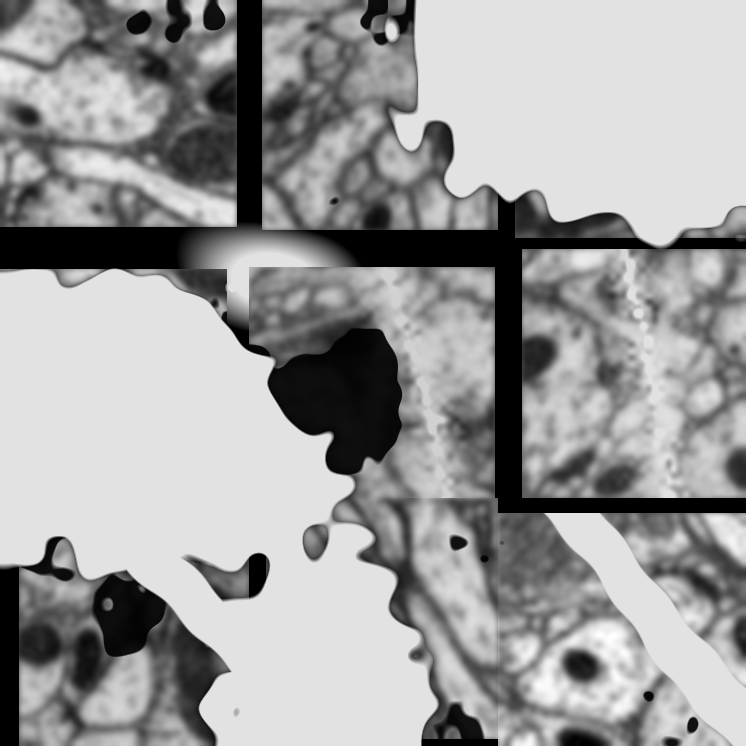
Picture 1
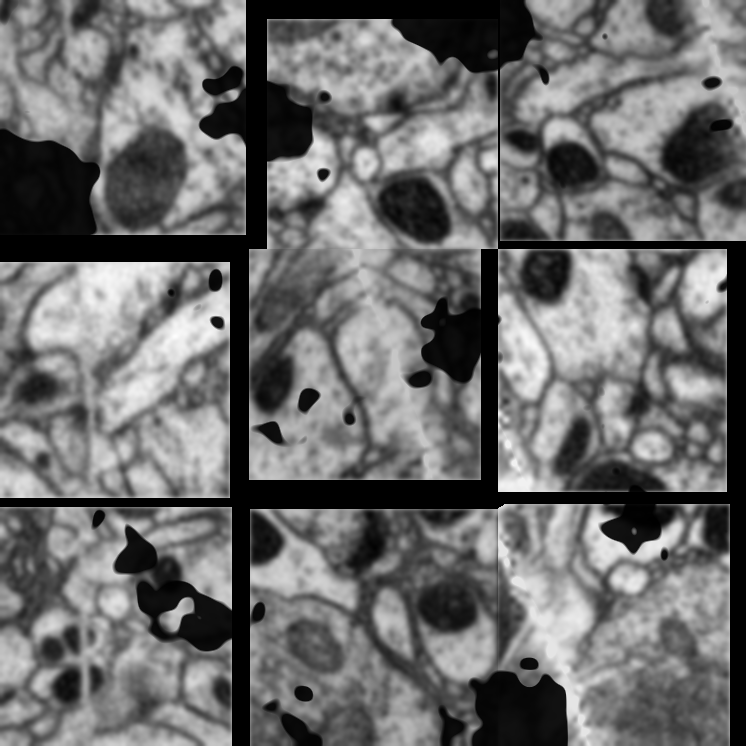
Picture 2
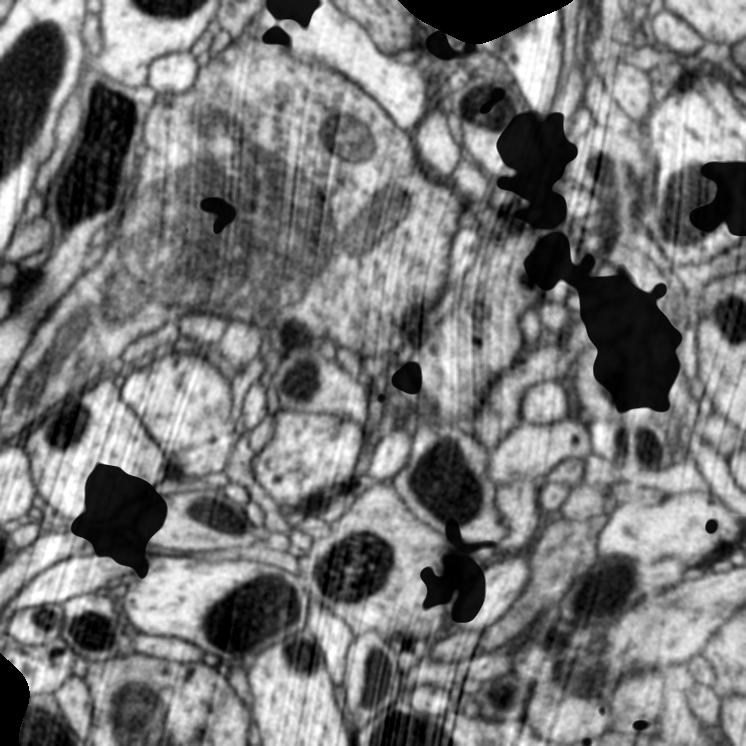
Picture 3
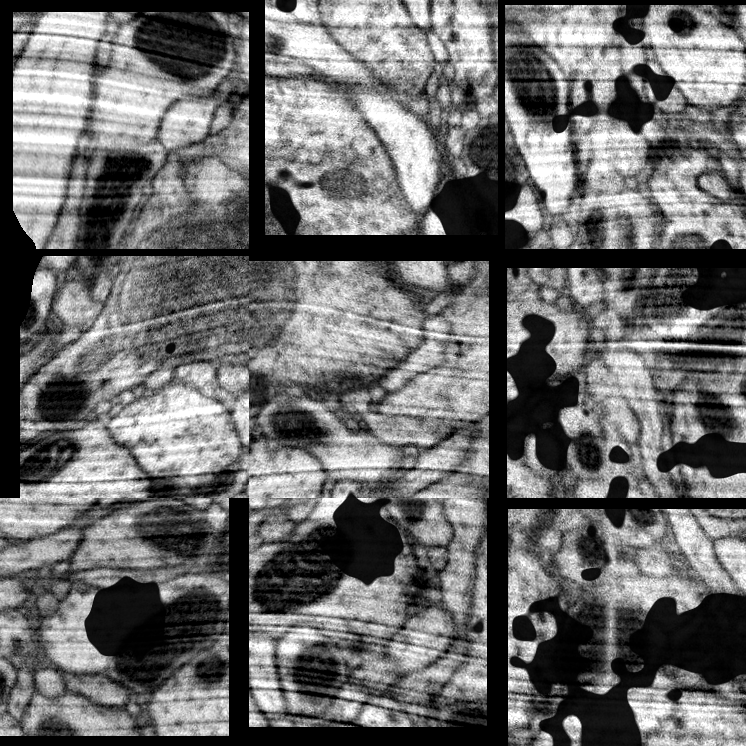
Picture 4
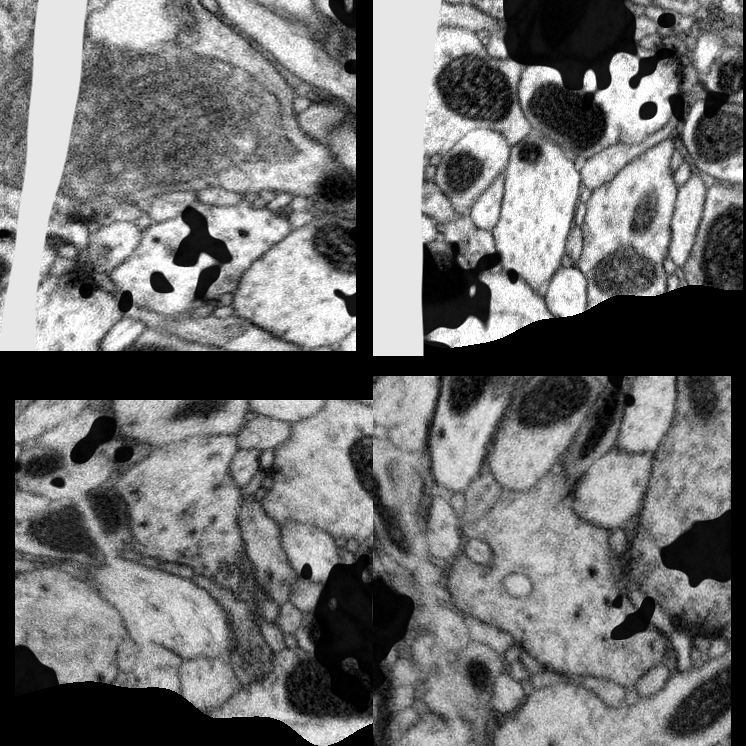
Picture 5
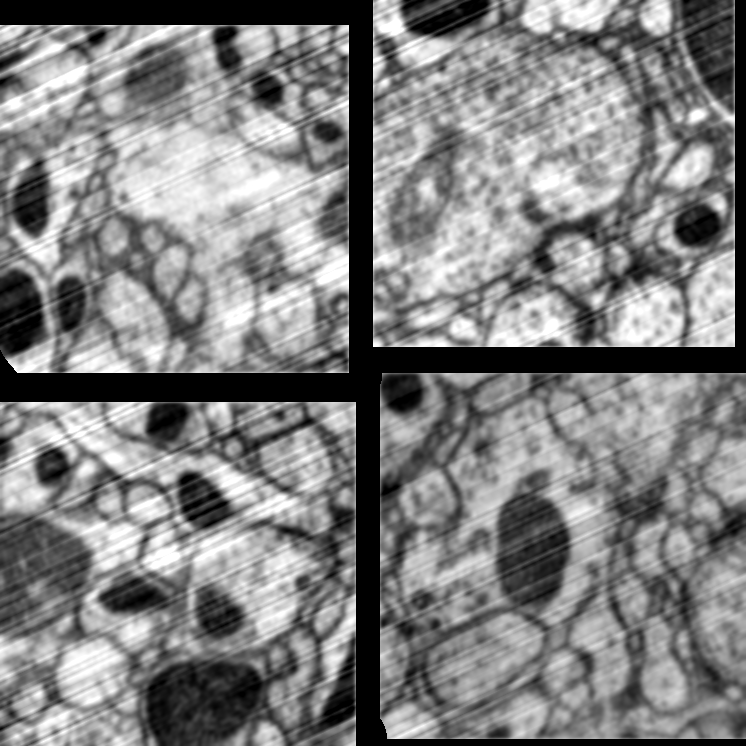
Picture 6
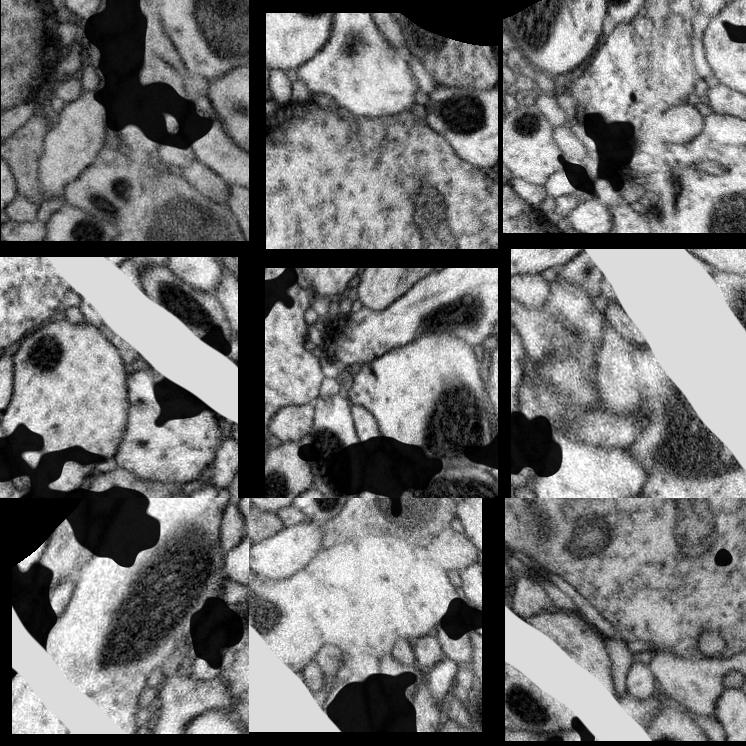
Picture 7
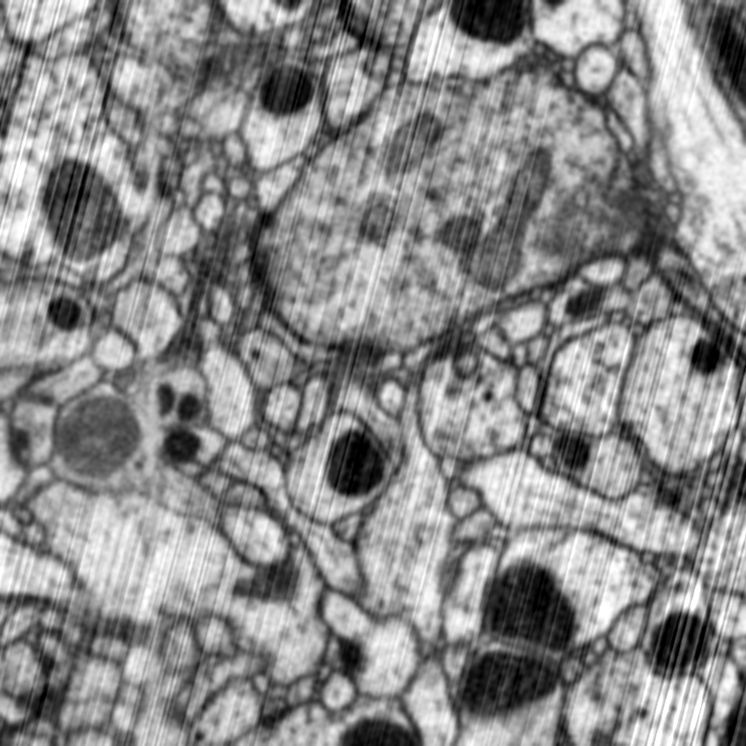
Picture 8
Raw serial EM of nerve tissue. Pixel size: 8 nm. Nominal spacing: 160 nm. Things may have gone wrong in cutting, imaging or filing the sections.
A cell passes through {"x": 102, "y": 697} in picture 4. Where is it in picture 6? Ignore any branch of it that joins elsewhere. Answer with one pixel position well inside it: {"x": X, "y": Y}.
{"x": 327, "y": 615}

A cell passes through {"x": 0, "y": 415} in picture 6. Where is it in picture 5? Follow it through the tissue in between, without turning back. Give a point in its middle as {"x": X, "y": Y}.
{"x": 508, "y": 693}

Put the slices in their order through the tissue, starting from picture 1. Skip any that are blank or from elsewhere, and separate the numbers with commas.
1, 5, 4, 3, 2, 8, 7, 6

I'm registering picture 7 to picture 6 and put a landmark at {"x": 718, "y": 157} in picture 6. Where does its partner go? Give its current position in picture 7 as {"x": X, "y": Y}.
{"x": 157, "y": 715}

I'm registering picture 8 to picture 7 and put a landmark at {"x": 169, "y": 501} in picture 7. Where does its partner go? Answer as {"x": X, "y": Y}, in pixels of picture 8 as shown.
{"x": 679, "y": 24}

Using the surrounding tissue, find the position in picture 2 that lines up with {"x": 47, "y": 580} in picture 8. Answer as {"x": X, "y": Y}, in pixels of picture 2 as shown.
{"x": 185, "y": 334}

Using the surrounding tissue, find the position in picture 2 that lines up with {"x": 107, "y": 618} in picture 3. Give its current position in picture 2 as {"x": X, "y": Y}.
{"x": 575, "y": 144}

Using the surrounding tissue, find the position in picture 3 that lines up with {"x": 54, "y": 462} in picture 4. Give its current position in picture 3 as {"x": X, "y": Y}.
{"x": 68, "y": 433}

